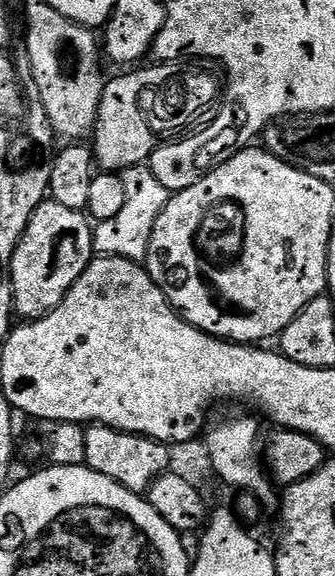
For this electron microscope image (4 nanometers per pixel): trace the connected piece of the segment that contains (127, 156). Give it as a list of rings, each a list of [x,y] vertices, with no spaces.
[[[151,65],[147,71],[130,69],[127,75],[118,75],[107,82],[102,89],[102,101],[98,106],[98,122],[92,132],[92,150],[99,168],[110,173],[125,172],[128,167],[145,164],[156,148],[152,146],[150,132],[142,123],[142,115],[138,115],[138,91],[146,87],[146,83],[158,83],[162,79],[162,71],[157,65]]]

